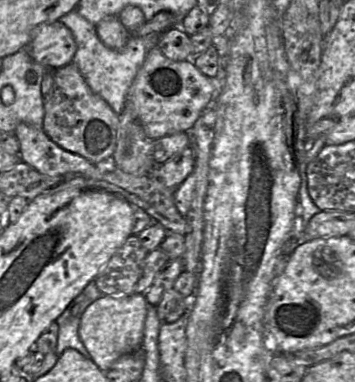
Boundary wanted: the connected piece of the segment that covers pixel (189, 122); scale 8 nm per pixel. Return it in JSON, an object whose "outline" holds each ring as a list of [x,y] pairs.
{"outline":[[[158,46],[152,48],[127,94],[127,102],[136,112],[145,134],[154,140],[188,131],[208,108],[214,86],[194,65],[193,59],[173,61]]]}

